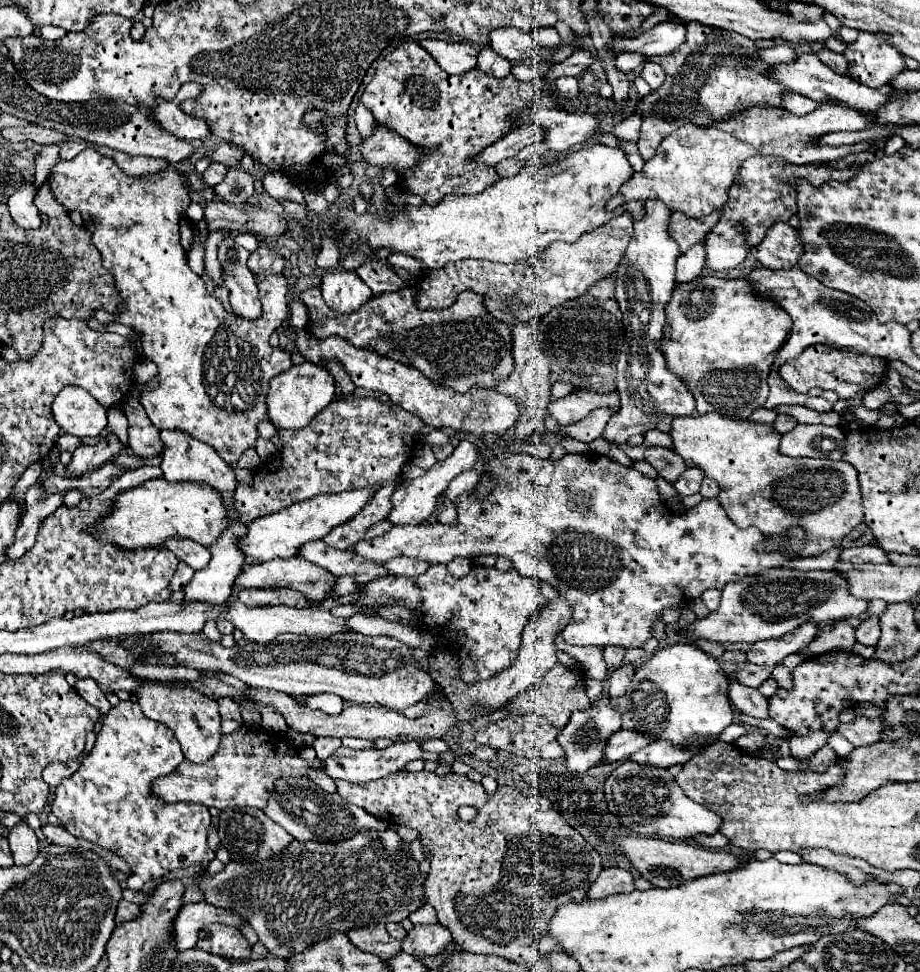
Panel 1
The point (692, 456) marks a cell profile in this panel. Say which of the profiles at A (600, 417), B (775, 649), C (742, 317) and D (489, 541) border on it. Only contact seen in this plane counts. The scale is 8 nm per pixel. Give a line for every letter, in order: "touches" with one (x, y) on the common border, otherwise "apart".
A: apart
B: apart
C: touches (722, 414)
D: touches (738, 525)

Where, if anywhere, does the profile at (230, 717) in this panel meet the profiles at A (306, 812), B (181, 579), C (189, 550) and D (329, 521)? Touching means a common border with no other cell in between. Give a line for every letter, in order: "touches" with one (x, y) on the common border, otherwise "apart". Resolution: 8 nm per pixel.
A: apart
B: apart
C: apart
D: apart

